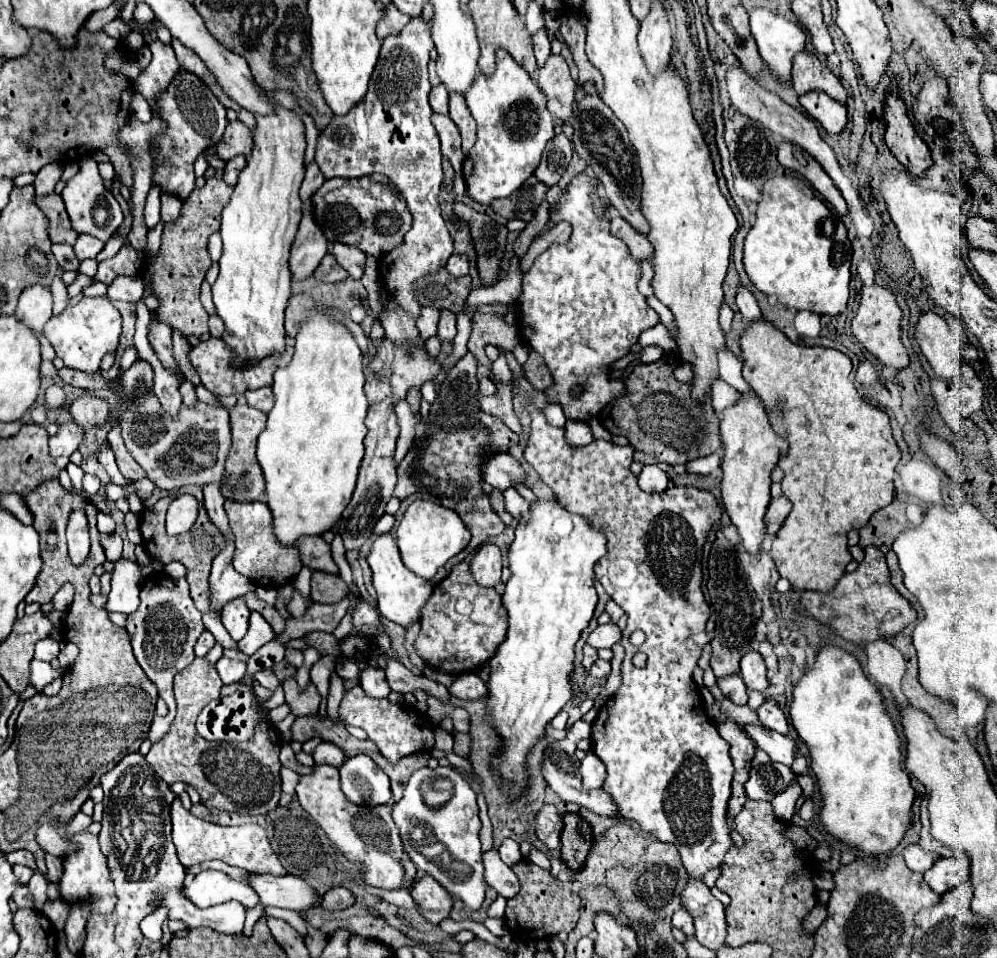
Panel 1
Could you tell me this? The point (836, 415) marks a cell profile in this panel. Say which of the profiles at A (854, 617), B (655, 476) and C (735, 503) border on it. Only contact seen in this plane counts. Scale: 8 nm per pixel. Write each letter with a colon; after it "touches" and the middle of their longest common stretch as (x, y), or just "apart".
A: touches (828, 590)
B: apart
C: touches (772, 426)

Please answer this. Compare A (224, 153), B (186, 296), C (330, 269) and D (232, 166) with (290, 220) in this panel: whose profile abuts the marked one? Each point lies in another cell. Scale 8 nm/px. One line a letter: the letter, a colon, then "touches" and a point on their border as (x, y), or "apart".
A: touches (252, 143)
B: touches (225, 207)
C: apart
D: touches (240, 170)

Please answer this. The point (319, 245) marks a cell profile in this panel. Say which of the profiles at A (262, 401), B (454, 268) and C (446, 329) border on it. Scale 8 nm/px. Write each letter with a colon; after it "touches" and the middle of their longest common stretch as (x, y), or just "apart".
A: apart
B: apart
C: apart

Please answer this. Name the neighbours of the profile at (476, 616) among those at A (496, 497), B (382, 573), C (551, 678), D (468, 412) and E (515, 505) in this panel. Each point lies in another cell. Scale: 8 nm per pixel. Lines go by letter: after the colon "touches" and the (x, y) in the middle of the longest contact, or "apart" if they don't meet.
A: apart
B: touches (424, 605)
C: touches (506, 630)
D: touches (448, 572)
E: apart

